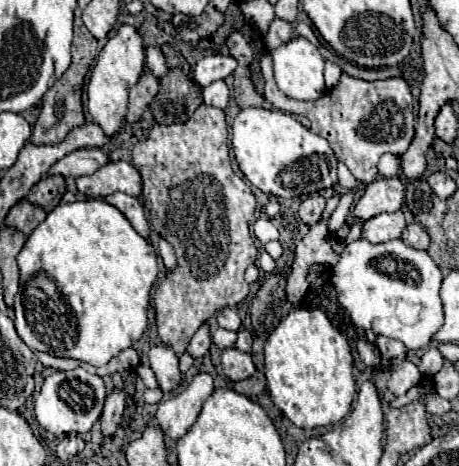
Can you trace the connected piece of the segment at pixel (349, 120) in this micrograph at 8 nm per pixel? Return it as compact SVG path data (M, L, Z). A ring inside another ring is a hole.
M269 53L261 57L261 73L265 77L265 99L281 111L307 117L311 121L311 131L325 137L337 159L343 161L355 179L363 183L375 181L379 175L377 161L383 153L403 155L413 139L413 97L403 77L363 81L341 73L339 83L317 101L295 101L279 91L273 79L273 59Z

